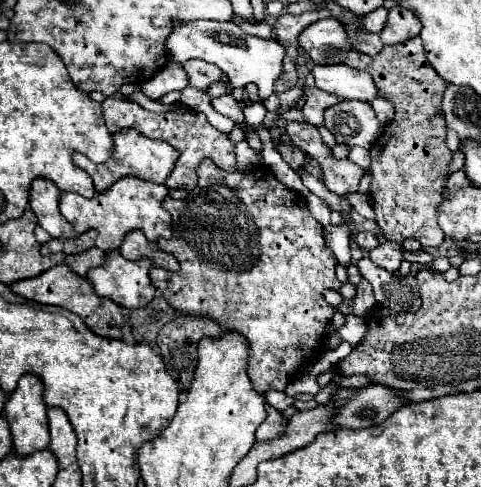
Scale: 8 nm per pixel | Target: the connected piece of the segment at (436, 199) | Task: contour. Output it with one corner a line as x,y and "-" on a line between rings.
419,36
395,46
385,46
375,58
351,50
347,52
345,64
369,72
383,98
395,106
395,118
385,126
383,138
371,148
373,180
369,194
373,198
377,226
387,240
397,244
405,238
415,238
423,246
439,246
445,236
437,224
437,208
443,202
447,166
451,162
451,150
445,144
447,124
441,112
445,80
435,74
433,66
423,64
423,44

